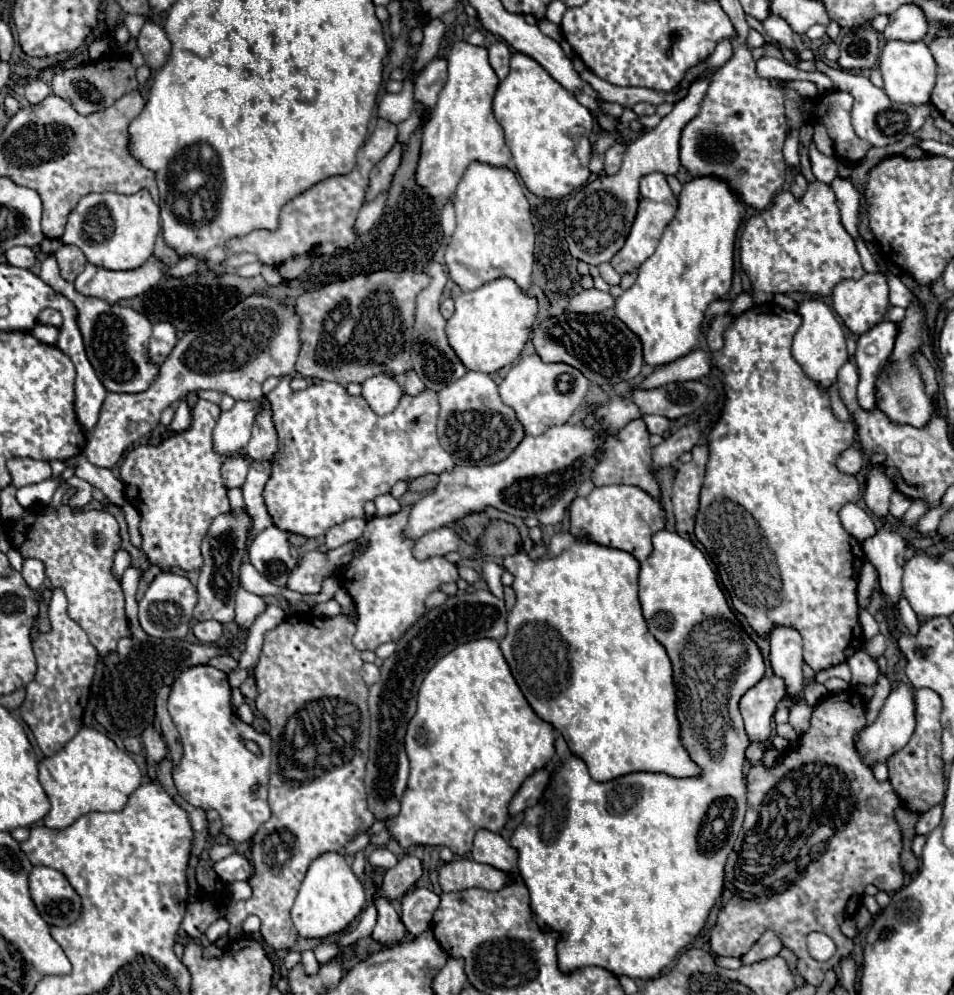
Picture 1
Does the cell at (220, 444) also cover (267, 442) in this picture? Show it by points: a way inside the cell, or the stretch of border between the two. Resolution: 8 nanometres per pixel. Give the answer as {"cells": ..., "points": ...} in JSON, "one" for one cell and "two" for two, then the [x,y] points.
{"cells":"two","points":[[243,453],[245,447],[247,447],[250,441],[252,426],[254,425],[255,417],[258,416],[260,412],[262,412],[262,405]]}

